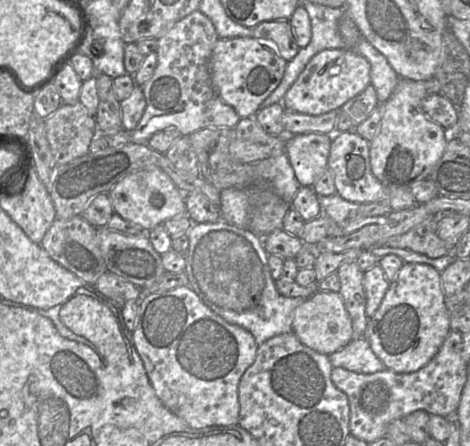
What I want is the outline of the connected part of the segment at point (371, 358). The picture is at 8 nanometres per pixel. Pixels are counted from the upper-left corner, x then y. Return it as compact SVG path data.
M363 338L352 339L345 347L328 357L333 367L340 367L356 373L372 374L386 370L385 365Z

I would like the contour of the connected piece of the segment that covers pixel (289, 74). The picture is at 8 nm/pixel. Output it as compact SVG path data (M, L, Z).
M300 3L308 12L311 21L311 40L287 61L283 78L278 87L262 102L262 108L281 103L285 93L295 82L307 62L325 49L347 49L348 46L338 31L339 19L344 9L331 8L316 3Z

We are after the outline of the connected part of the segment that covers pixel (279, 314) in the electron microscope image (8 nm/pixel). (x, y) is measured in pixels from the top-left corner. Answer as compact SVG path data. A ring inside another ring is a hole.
M224 221L194 223L186 235L187 248L181 254L186 262L184 273L188 279L188 287L192 288L213 312L227 322L248 330L258 345L291 331L294 311L305 298L287 298L278 293L269 269L269 254L264 249L262 237L256 235L249 227L239 228Z

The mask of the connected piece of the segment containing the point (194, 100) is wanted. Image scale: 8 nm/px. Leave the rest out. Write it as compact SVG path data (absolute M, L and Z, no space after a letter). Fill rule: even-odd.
M194 11L177 21L157 39L157 65L141 90L146 108L137 126L130 131L131 140L147 144L157 132L175 127L183 136L204 128L234 128L241 117L217 94L210 77L209 61L217 35L212 21Z

